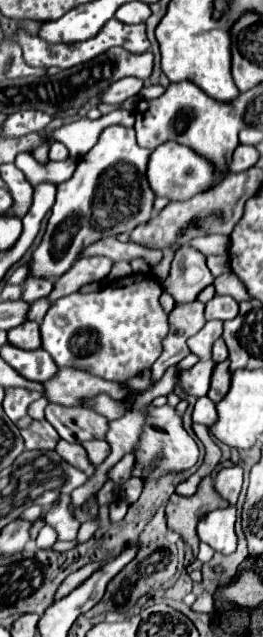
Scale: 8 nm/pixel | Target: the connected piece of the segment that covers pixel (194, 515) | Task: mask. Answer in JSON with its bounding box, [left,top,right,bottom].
[166,476,228,554]

